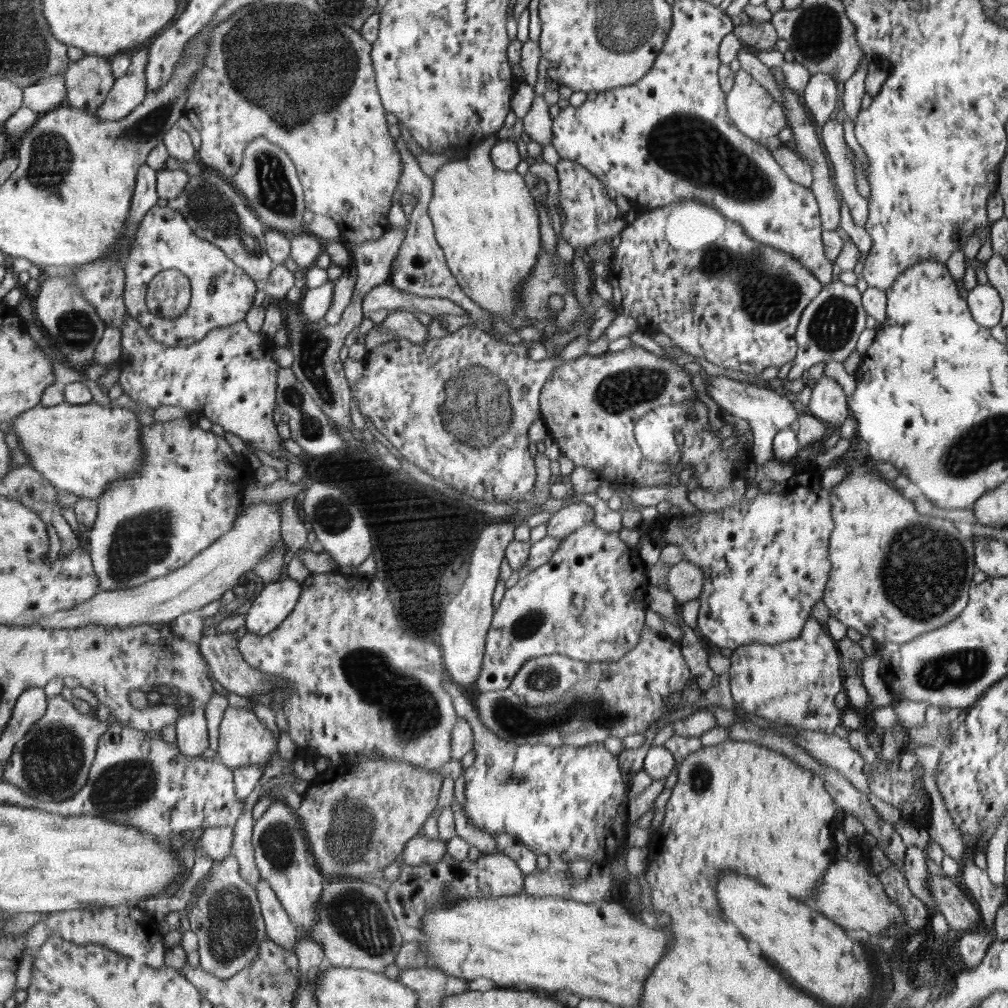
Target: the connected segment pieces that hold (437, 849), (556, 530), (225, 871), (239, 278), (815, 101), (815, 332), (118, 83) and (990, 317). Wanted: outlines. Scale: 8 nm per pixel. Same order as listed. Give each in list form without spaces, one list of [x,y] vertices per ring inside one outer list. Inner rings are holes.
[[[416,834],[411,842],[408,842],[407,849],[401,854],[401,858],[406,864],[418,866],[438,862],[447,853],[445,842],[440,839],[431,840],[426,835]]]
[[[574,502],[574,504],[562,506],[561,510],[552,515],[546,526],[547,534],[556,539],[564,539],[574,530],[582,528],[584,524],[593,520],[592,507],[584,502]]]
[[[229,853],[223,860],[214,862],[210,871],[212,875],[206,879],[201,894],[192,898],[188,918],[190,926],[196,926],[194,932],[199,940],[198,965],[210,972],[214,980],[226,980],[250,965],[267,932],[256,889],[242,878],[236,856]]]
[[[156,204],[143,218],[124,266],[127,284],[123,298],[130,316],[134,317],[156,342],[168,346],[194,345],[202,341],[212,329],[242,321],[246,318],[246,312],[250,310],[256,294],[252,277],[228,258],[219,247],[196,236],[180,210],[172,210],[168,206],[160,207]],[[169,269],[182,272],[191,284],[191,303],[185,314],[176,319],[167,319],[151,313],[145,302],[147,285],[154,275]]]
[[[814,74],[802,94],[802,100],[814,124],[824,126],[837,106],[838,92],[836,82],[828,74]]]
[[[833,280],[823,285],[823,290],[806,306],[800,316],[795,332],[797,353],[786,380],[801,378],[804,372],[821,362],[834,360],[844,363],[856,349],[858,336],[866,328],[866,315],[861,293],[856,285],[850,286]]]
[[[144,46],[144,50],[131,54],[131,63],[126,74],[115,81],[107,100],[94,111],[96,118],[108,121],[120,120],[147,100],[150,91],[147,80],[149,58],[151,58],[150,46]]]
[[[990,283],[976,285],[968,292],[966,300],[972,318],[980,326],[991,329],[1002,320],[1003,303]]]

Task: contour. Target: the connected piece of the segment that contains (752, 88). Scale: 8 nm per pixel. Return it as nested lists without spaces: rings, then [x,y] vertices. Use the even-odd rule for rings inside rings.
[[[742,69],[735,72],[734,85],[728,92],[728,115],[731,116],[732,123],[738,126],[748,138],[762,142],[765,142],[765,139],[770,136],[777,136],[780,130],[788,126],[785,111],[772,98],[771,91],[751,74],[748,74],[748,71]]]

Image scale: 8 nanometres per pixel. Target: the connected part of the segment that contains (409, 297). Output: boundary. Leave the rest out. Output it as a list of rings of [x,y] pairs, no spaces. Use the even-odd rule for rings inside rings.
[[[389,282],[372,288],[364,297],[361,316],[370,318],[375,324],[386,320],[388,314],[396,310],[408,310],[413,315],[414,312],[424,312],[431,317],[439,314],[466,314],[450,300],[438,297],[420,297],[405,291],[396,289]]]

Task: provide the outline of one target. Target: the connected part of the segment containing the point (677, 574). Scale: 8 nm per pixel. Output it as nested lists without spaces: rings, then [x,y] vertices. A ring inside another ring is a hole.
[[[682,560],[668,572],[666,590],[674,596],[678,604],[699,598],[704,587],[704,572],[694,562]]]

